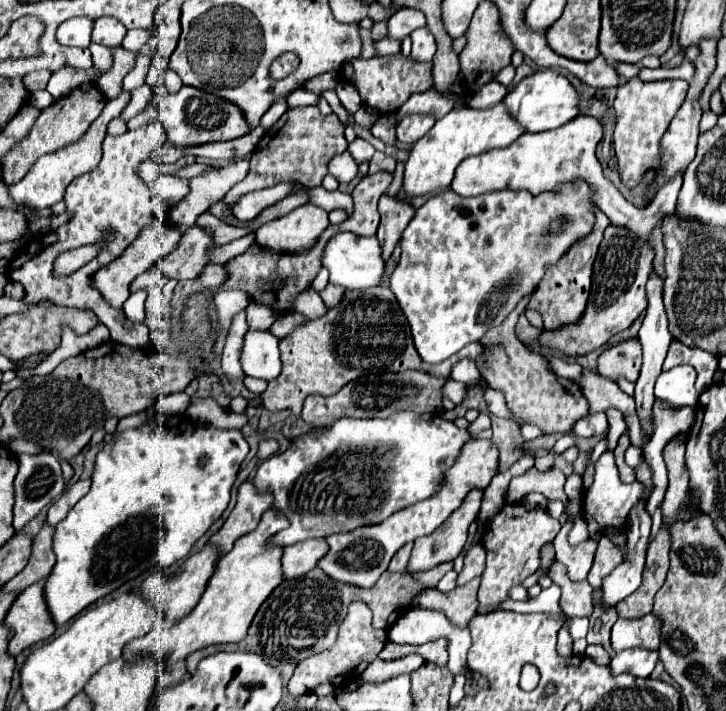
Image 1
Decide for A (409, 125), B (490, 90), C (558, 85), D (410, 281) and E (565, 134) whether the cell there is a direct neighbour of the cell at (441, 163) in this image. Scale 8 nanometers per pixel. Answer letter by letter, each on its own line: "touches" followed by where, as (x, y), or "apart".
A: touches (426, 133)
B: touches (482, 108)
C: touches (513, 116)
D: touches (439, 191)
E: touches (481, 153)

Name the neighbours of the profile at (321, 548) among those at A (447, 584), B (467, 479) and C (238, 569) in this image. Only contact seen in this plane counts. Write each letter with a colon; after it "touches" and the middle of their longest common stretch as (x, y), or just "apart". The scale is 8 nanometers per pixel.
A: apart
B: touches (326, 553)
C: touches (281, 563)

